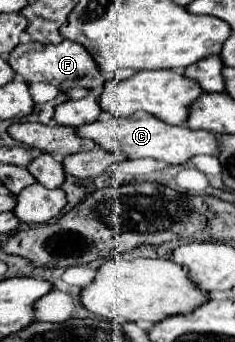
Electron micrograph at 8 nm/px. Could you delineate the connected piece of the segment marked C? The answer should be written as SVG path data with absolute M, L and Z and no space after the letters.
M137 111L129 117L111 117L109 121L95 121L89 125L81 125L81 127L77 127L77 135L95 141L101 149L115 153L117 157L121 157L121 155L125 159L149 157L149 159L165 161L169 165L181 165L201 153L217 155L217 147L219 147L219 135L215 135L215 133L191 131L185 125L173 127L173 125L167 125L167 123L155 119L153 115L147 115L145 111Z

